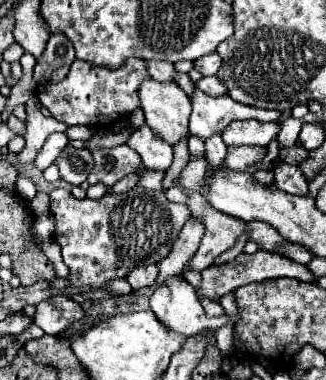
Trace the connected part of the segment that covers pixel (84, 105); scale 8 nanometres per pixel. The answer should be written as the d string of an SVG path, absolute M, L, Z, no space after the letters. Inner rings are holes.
M129 58L125 62L125 66L121 66L117 70L105 70L101 66L93 66L89 62L75 60L71 64L65 80L61 80L57 84L51 84L51 82L39 84L37 98L53 114L55 120L59 120L67 126L81 124L81 126L105 128L121 118L127 118L135 108L141 106L139 86L147 78L149 78L149 72L147 72L145 60Z

